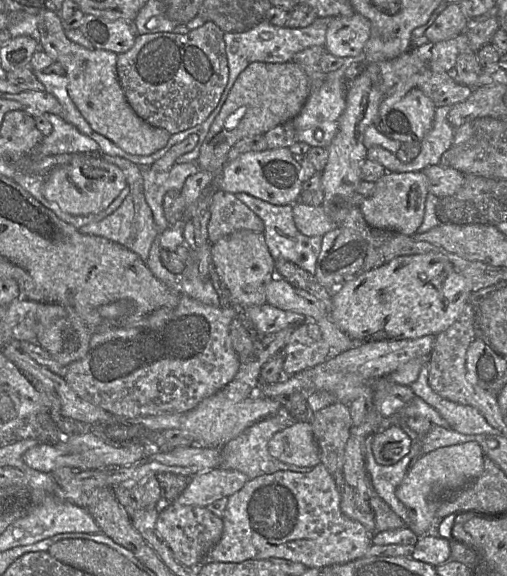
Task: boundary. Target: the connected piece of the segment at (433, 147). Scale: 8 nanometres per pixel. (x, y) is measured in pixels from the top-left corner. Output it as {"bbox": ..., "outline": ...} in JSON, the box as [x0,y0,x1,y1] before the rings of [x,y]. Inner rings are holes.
{"bbox":[394,106,454,172],"outline":[[[450,106],[436,107],[432,128],[420,143],[420,152],[409,163],[401,163],[394,172],[418,172],[438,165],[442,155],[452,147],[454,127],[448,121]]]}

